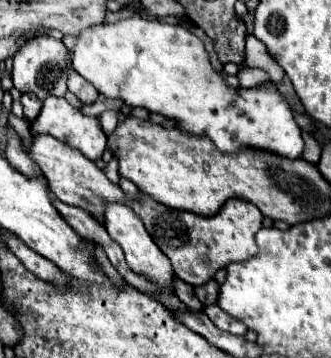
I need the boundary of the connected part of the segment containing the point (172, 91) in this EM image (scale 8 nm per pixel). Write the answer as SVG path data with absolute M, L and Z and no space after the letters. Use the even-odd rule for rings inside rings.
M129 17L115 23L91 25L77 35L73 49L73 69L85 77L95 89L111 99L123 99L127 105L145 107L153 113L161 113L167 119L175 119L181 131L193 135L207 135L223 151L237 151L241 147L261 147L277 155L299 159L303 153L301 129L291 115L291 107L275 87L253 87L253 89L231 89L209 63L209 55L197 35L181 25L159 23L157 19Z

